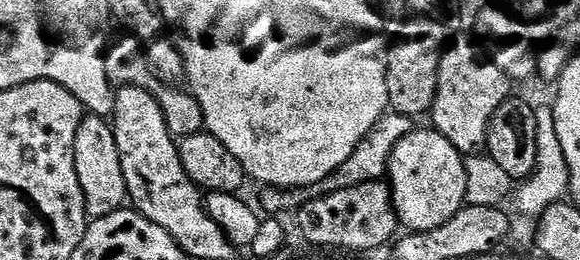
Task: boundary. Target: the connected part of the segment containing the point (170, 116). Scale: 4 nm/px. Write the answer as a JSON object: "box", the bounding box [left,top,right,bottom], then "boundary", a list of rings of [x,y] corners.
{"box":[104,35,205,139],"boundary":[[[122,35],[119,41],[111,40],[105,50],[106,58],[104,59],[104,71],[108,71],[110,84],[115,87],[124,85],[135,85],[160,103],[160,111],[164,115],[164,123],[168,123],[170,136],[175,139],[191,137],[205,130],[204,111],[200,111],[200,103],[195,99],[194,94],[182,87],[166,85],[152,71],[152,67],[146,61],[143,42],[137,37]]]}

